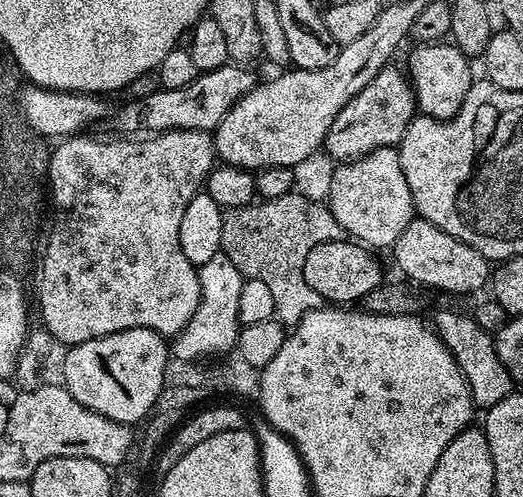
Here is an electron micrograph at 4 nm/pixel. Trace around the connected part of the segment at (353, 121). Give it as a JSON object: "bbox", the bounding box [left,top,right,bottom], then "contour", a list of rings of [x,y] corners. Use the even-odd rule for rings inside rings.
{"bbox":[322,66,417,162],"contour":[[[395,66],[383,68],[334,118],[330,130],[322,145],[336,162],[351,162],[379,148],[399,145],[406,126],[410,126],[412,117],[417,115],[416,93],[405,73]]]}

